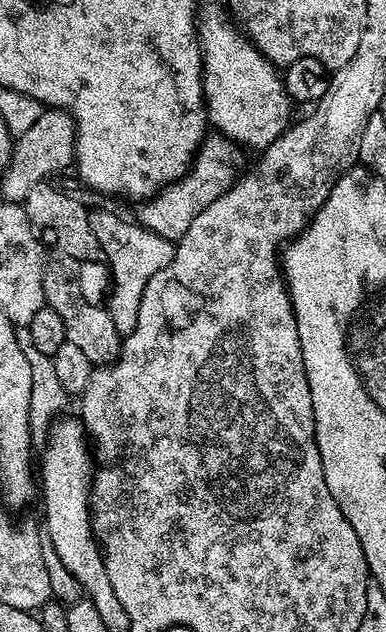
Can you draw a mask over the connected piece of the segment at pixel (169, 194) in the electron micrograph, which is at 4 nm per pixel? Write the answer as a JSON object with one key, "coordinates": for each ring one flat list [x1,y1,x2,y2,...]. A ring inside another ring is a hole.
{"coordinates":[[207,135,190,165,190,171,174,184,166,185,157,196,147,199,139,207,143,208,136,215,137,223,157,236,177,241,188,230,188,226,192,226,192,218,212,206,212,202,216,202,216,198,220,198,238,180,243,171,242,152,243,149,227,136]]}

